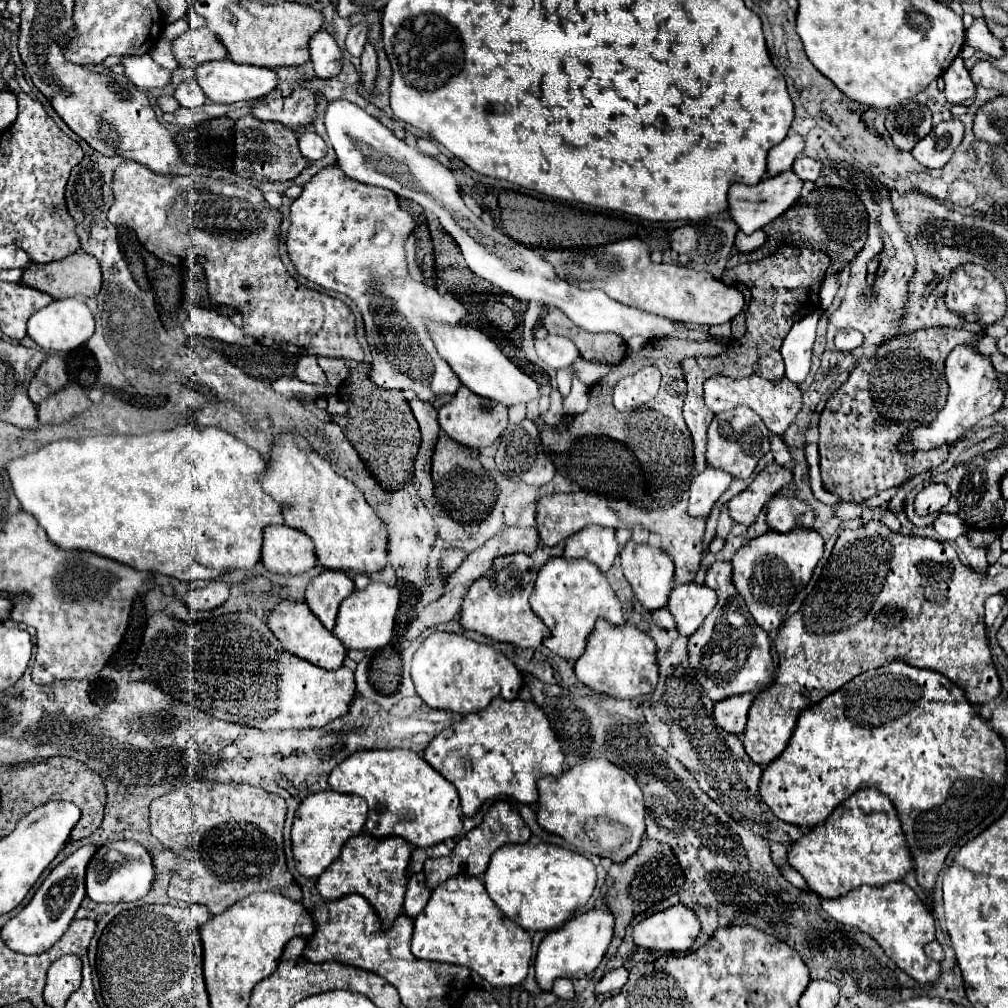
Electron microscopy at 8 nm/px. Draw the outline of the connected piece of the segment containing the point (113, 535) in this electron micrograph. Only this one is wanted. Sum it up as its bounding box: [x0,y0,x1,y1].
[6,425,284,581]

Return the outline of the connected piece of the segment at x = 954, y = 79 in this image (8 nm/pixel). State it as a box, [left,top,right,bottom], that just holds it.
[942,57,976,103]

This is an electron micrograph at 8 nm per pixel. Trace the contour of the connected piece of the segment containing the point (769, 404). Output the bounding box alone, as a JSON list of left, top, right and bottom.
[704,375,802,439]

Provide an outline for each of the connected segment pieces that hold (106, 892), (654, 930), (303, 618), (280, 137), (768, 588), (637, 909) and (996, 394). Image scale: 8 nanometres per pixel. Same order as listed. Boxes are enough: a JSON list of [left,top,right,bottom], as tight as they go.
[[86,841,154,903],[634,905,700,951],[268,601,346,671],[234,113,310,181],[732,529,824,631],[604,837,684,937],[898,347,1004,455]]

